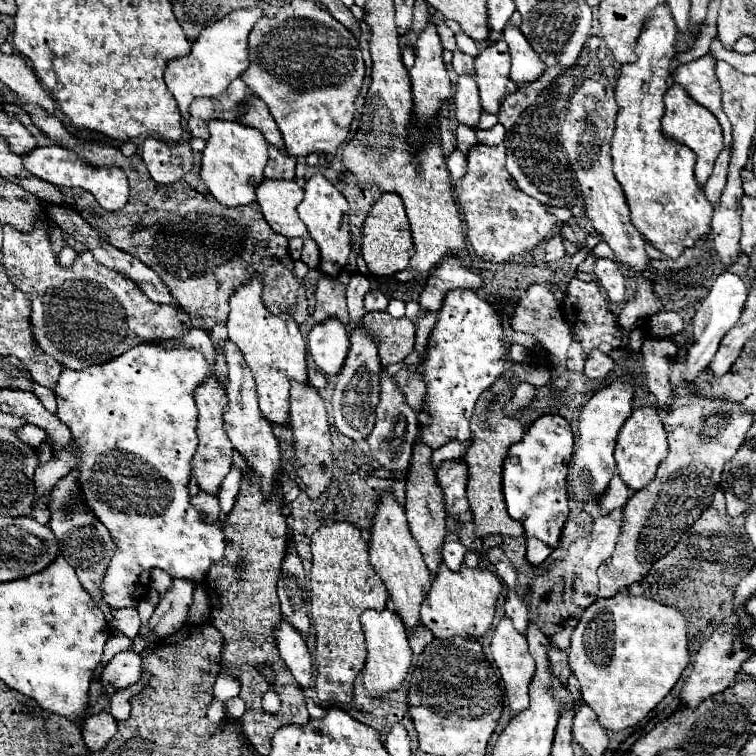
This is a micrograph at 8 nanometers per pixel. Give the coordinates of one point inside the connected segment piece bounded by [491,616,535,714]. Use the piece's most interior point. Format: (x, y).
(509, 648)

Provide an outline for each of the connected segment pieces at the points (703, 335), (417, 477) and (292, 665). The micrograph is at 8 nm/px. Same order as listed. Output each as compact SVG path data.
M725 272L715 280L709 296L697 306L697 312L693 316L693 344L687 348L685 368L681 372L683 382L691 384L699 376L699 372L709 366L709 362L713 360L713 356L719 348L721 338L729 332L729 328L733 328L733 324L737 324L737 320L745 308L745 300L747 300L747 286L739 276Z
M415 442L413 446L413 458L407 478L407 522L411 536L417 540L419 550L423 554L423 560L431 574L437 574L437 568L441 566L441 548L443 548L443 536L445 536L445 506L443 506L443 492L437 486L435 468L431 466L431 448L423 442Z
M281 620L281 624L275 628L275 644L279 648L283 662L295 676L297 684L303 688L309 686L313 672L309 650L303 636L287 620Z

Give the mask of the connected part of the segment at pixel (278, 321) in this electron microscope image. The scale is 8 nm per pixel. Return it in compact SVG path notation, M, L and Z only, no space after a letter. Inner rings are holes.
M255 276L251 284L239 288L231 296L231 312L227 320L229 340L239 346L243 352L245 364L253 372L257 394L259 394L259 408L267 422L287 426L289 424L289 380L305 382L307 380L307 362L305 362L305 340L297 328L297 324L287 316L273 316L263 308L261 302L261 278Z

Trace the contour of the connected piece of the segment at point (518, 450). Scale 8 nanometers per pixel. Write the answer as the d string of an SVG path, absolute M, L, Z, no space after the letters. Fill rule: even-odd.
M541 416L531 424L531 428L525 432L523 440L513 444L509 450L509 458L517 456L519 464L511 464L509 458L503 464L503 494L505 494L505 502L507 502L507 511L513 520L523 524L525 538L527 538L527 560L535 566L541 564L559 546L561 530L569 516L567 464L571 460L571 454L573 454L573 432L571 432L569 422L561 416Z

